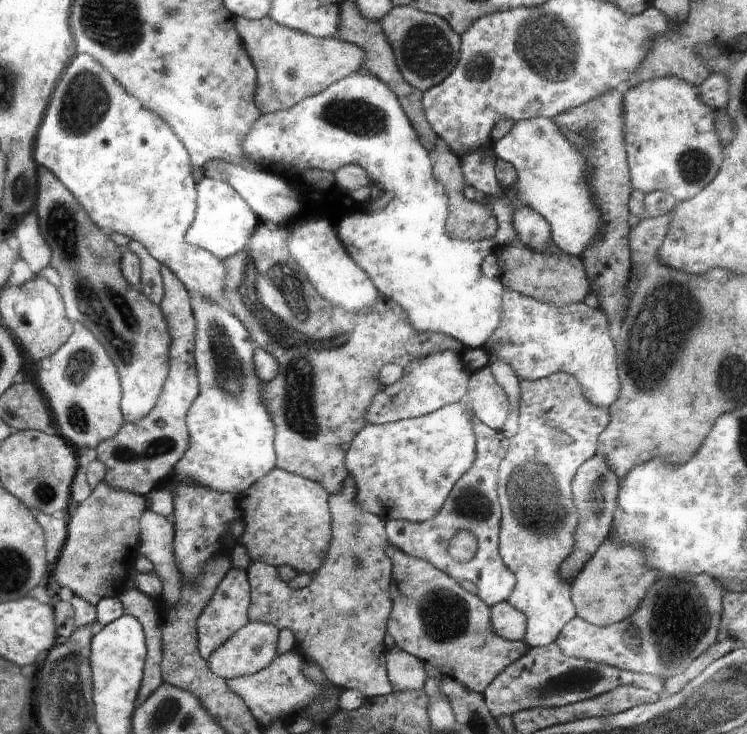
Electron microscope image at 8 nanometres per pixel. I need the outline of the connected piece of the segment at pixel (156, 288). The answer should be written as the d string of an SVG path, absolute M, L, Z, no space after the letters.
M126 242L120 246L120 252L134 252L140 260L141 281L138 284L138 289L148 300L154 304L160 304L164 298L164 286L162 276L160 276L160 265L151 254L148 254L140 242Z

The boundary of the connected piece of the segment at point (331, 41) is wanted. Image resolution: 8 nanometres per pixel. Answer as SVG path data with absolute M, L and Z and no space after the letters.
M268 17L262 20L238 18L236 30L248 56L254 62L254 68L258 70L258 92L254 92L254 100L262 114L292 108L296 102L320 94L332 83L360 68L362 52L356 44L340 42L336 38L314 38L302 32L292 32L284 26L274 24Z

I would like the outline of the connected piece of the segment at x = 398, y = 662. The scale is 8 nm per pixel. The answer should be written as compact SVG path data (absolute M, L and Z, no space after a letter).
M400 648L387 651L386 662L392 693L418 692L424 688L427 676L420 659Z

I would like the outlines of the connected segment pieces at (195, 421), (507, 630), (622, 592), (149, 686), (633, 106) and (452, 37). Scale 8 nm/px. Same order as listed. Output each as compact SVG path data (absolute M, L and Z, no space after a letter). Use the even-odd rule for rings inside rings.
M192 296L192 314L196 320L196 346L194 362L199 380L199 393L188 409L186 424L189 434L188 450L172 466L170 476L156 487L168 490L176 498L180 486L202 486L214 492L244 492L258 478L274 470L274 439L276 430L270 412L260 400L260 380L254 376L252 352L254 344L248 340L246 328L218 302L202 296Z
M502 601L490 606L492 630L496 636L507 641L523 641L527 627L527 618L519 610Z
M609 535L606 544L602 542L594 556L584 564L582 572L572 581L571 600L576 614L590 624L601 627L612 626L636 612L640 606L644 592L656 580L656 572L650 570L646 564L646 556L640 547L620 546L612 544ZM648 568L648 570L646 570Z
M136 587L126 589L118 598L124 605L126 615L136 617L142 624L145 634L147 655L143 670L144 676L136 701L137 706L140 706L142 700L146 700L163 683L161 677L163 652L159 611L156 608L155 599L142 594L140 590L136 590Z
M666 76L646 82L640 81L622 96L624 124L626 124L624 150L633 189L640 190L644 194L660 190L678 200L688 200L696 196L716 176L722 162L722 144L714 130L714 112L700 102L696 92L698 92L696 86L690 86L674 76Z
M406 5L393 7L379 22L388 36L388 42L392 44L398 70L414 88L424 92L440 84L454 70L460 56L461 36L440 16Z

